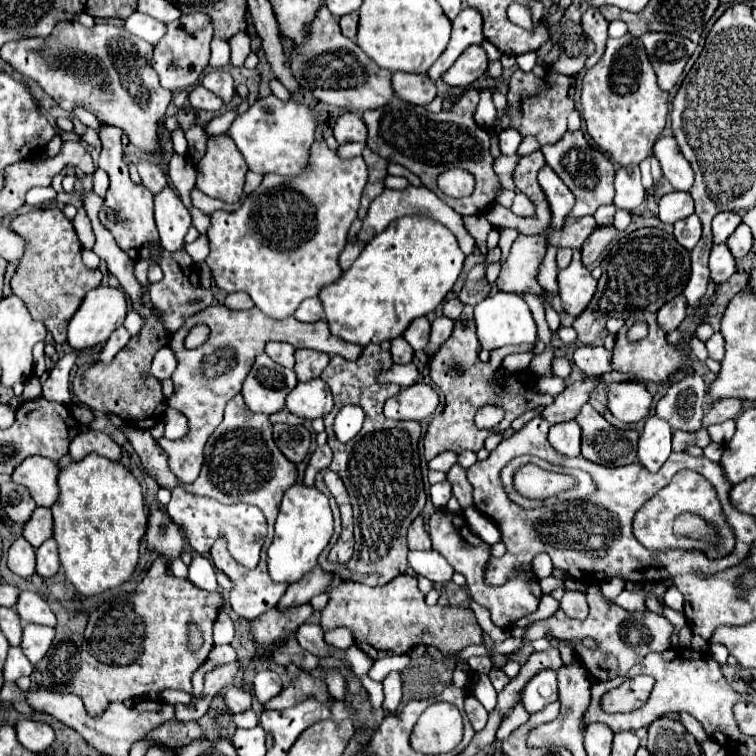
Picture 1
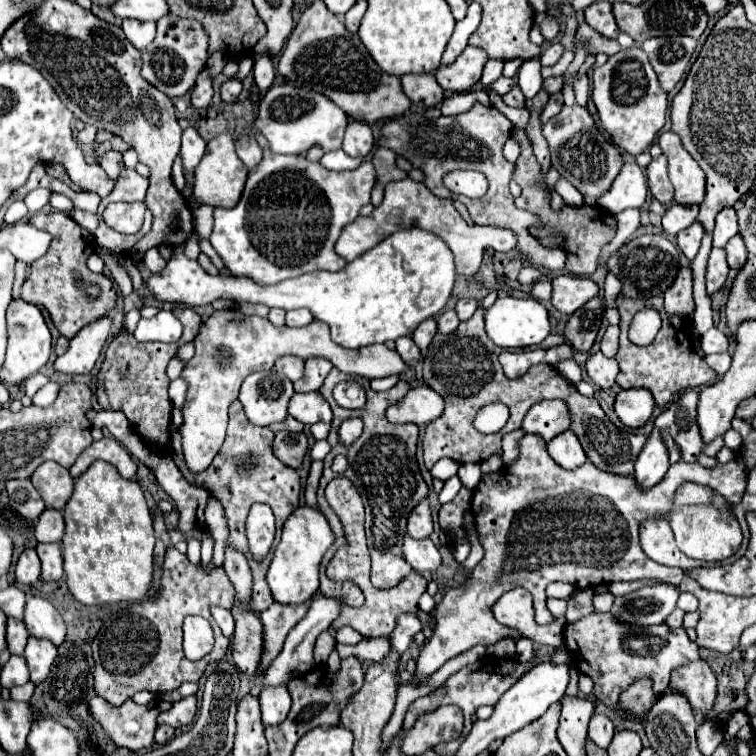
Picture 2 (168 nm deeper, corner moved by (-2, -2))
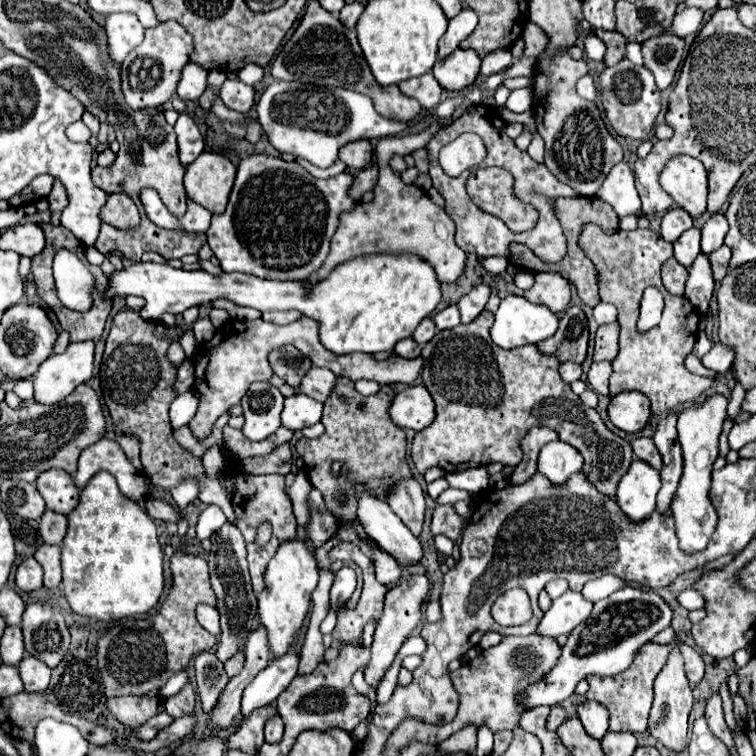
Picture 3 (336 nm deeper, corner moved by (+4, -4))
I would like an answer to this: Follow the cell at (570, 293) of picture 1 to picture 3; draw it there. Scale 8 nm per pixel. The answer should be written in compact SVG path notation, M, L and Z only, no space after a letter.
M551 272L535 274L535 286L525 292L525 298L533 304L545 304L553 314L561 314L569 308L571 302L571 284Z

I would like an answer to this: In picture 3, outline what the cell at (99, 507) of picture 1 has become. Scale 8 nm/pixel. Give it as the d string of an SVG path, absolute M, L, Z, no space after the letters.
M97 472L97 476L93 476L81 490L79 504L73 512L67 514L67 520L69 528L61 544L61 566L63 592L73 612L107 622L149 612L159 602L163 592L163 552L149 514L137 502L121 494L109 472Z

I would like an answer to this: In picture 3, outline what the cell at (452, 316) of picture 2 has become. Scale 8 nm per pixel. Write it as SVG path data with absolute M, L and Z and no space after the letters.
M447 306L445 310L441 310L441 312L435 314L433 322L435 322L435 326L437 326L439 330L455 328L457 324L461 324L461 320L459 320L459 310L457 310L455 306Z

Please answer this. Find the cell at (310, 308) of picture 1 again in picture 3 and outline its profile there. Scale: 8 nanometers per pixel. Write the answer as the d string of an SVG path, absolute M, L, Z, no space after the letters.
M283 310L283 312L263 312L263 320L265 322L273 322L273 324L279 324L279 326L285 326L285 324L291 324L295 320L301 318L301 312L297 310Z

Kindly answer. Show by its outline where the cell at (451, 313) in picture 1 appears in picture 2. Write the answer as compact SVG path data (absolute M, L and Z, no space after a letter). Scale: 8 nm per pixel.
M463 298L457 302L455 310L459 314L459 320L469 320L477 310L477 300L475 298Z

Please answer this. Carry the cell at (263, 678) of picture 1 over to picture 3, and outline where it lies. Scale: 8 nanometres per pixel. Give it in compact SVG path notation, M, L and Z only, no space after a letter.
M271 716L265 722L265 742L277 742L283 736L283 720L277 716Z

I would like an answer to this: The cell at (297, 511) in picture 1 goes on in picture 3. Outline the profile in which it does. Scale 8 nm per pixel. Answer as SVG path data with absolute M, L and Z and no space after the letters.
M305 538L287 540L279 546L275 556L271 558L265 570L265 590L259 594L259 620L269 630L269 644L273 656L281 656L287 652L289 644L293 642L295 632L305 620L305 614L311 606L311 594L317 586L317 562L311 554Z

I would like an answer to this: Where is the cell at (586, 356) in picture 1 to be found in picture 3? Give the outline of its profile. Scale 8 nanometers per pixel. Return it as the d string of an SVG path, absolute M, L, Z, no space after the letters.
M593 362L587 372L589 386L603 396L609 394L609 376L611 376L611 362Z

